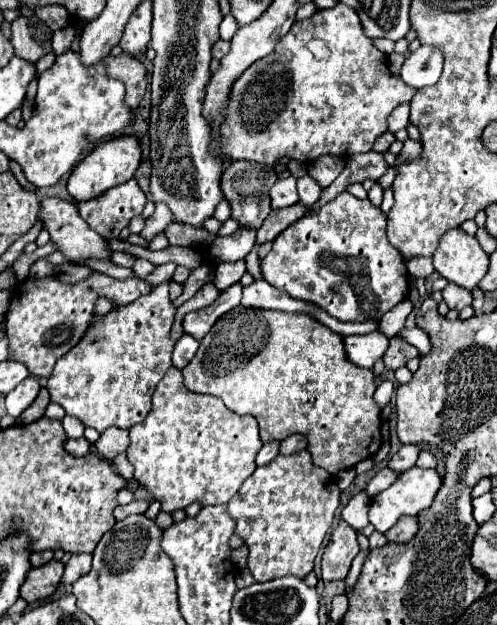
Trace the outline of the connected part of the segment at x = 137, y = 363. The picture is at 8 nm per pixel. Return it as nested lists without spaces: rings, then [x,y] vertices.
[[[161,282],[153,288],[151,294],[139,296],[125,308],[115,308],[105,318],[95,316],[95,322],[91,322],[87,336],[83,336],[83,340],[55,364],[55,370],[47,382],[51,400],[61,404],[69,416],[79,418],[85,426],[91,426],[99,433],[111,426],[129,429],[133,424],[141,422],[151,410],[151,396],[157,382],[171,368],[171,352],[175,342],[169,334],[173,318],[175,306],[169,300],[169,282]]]

